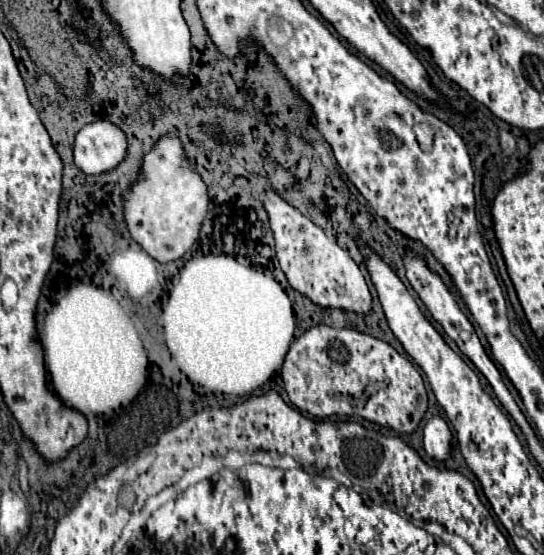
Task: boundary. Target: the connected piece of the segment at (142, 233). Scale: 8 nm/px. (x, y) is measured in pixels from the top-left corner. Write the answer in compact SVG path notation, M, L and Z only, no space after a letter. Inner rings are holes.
M162 137L144 157L144 169L138 183L128 191L124 217L134 241L160 263L182 257L198 239L202 219L206 215L208 193L200 175L186 163L184 149L176 137Z

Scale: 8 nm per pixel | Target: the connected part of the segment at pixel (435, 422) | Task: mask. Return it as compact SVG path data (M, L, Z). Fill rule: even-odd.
M430 417L424 425L424 449L430 459L446 461L450 457L452 431L442 417Z

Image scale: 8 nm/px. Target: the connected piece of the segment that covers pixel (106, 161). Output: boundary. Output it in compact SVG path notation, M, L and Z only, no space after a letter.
M110 121L84 125L74 139L74 165L86 175L100 175L124 159L126 147L126 135Z

